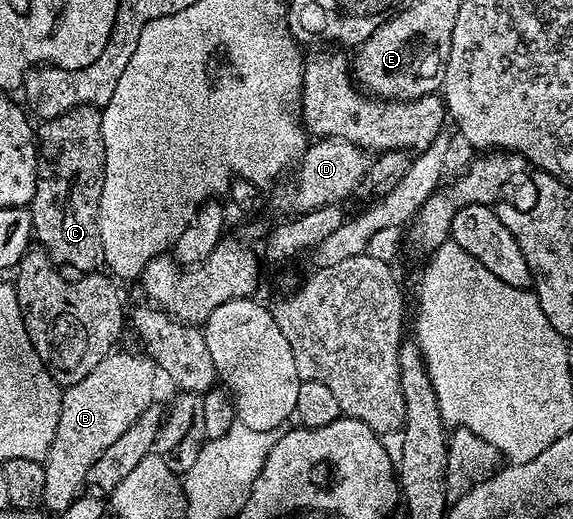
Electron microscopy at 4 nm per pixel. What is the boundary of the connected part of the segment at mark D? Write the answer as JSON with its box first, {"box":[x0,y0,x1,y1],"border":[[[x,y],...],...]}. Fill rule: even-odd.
{"box":[284,137,369,215],"border":[[[322,137],[313,140],[295,166],[296,178],[284,197],[284,205],[293,209],[292,213],[296,215],[309,213],[323,205],[340,205],[359,190],[360,181],[368,174],[369,164],[369,154],[346,139]]]}

